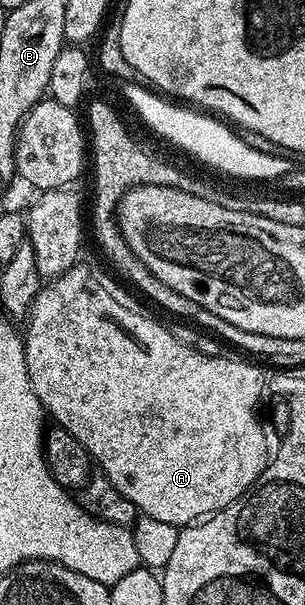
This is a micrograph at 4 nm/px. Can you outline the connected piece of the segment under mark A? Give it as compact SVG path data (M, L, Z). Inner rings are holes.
M76 266L65 274L48 279L42 285L31 307L31 315L26 321L25 328L25 358L33 390L39 401L43 403L43 411L51 416L58 427L64 428L85 450L90 454L92 461L97 465L98 471L113 482L113 486L144 517L157 519L174 526L194 524L206 517L219 512L229 506L237 498L241 498L255 485L255 480L260 476L269 463L269 448L267 452L267 436L259 425L259 399L265 392L265 376L258 372L251 364L243 360L230 360L227 356L206 356L187 344L182 344L169 329L163 324L158 324L151 316L142 316L134 312L127 304L122 304L117 297L90 272L87 268Z

